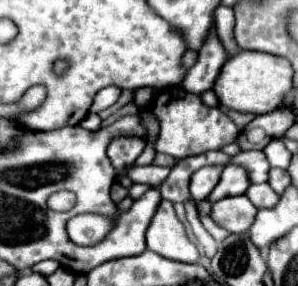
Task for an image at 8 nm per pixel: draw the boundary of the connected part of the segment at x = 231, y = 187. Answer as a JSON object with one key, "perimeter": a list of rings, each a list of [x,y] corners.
{"perimeter":[[[227,165],[223,169],[223,173],[221,173],[221,181],[217,183],[217,187],[209,195],[209,199],[211,201],[219,201],[223,197],[243,195],[249,189],[249,185],[251,185],[249,175],[241,165]]]}

